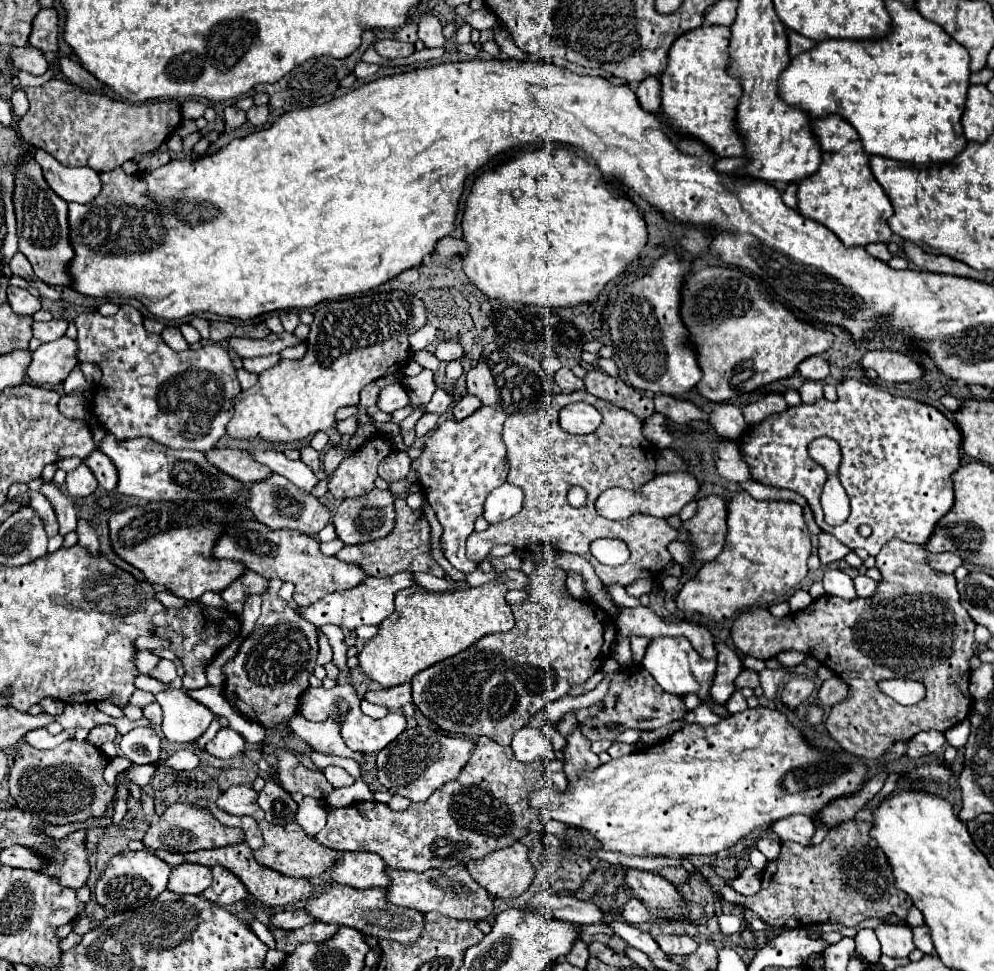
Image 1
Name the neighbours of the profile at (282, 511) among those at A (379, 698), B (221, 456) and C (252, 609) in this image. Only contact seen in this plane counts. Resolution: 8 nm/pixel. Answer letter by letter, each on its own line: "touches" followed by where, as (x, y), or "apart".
A: apart
B: touches (260, 481)
C: apart

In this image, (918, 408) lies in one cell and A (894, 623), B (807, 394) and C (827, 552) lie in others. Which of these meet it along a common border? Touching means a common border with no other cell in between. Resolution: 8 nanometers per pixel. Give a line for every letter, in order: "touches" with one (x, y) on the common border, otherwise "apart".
A: touches (901, 540)
B: touches (812, 402)
C: touches (836, 538)

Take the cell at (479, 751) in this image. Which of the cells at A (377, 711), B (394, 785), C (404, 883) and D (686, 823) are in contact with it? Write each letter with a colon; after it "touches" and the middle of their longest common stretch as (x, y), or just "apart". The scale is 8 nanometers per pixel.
A: apart
B: touches (449, 780)
C: touches (425, 870)
D: touches (528, 802)

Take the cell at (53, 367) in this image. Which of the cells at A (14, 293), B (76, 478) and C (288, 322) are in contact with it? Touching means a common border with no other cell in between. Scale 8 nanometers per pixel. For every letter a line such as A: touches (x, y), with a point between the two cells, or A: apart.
A: apart
B: apart
C: apart

